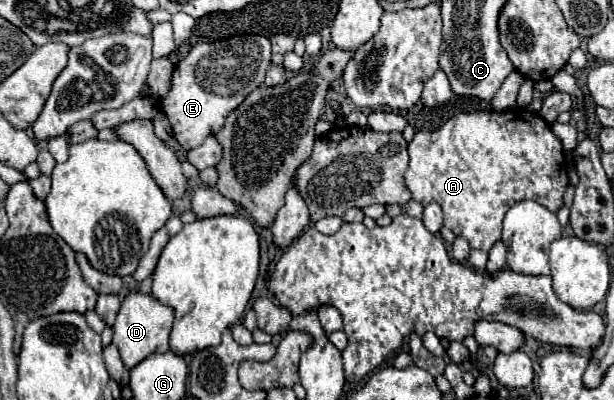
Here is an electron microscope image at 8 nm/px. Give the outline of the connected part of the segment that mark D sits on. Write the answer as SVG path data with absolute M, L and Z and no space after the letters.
M130 293L118 311L116 323L112 325L114 329L114 339L112 343L118 347L120 357L124 361L124 367L136 367L146 359L146 355L152 353L166 353L170 349L168 337L174 321L174 311L162 303L158 303L152 295L142 295L142 293Z

